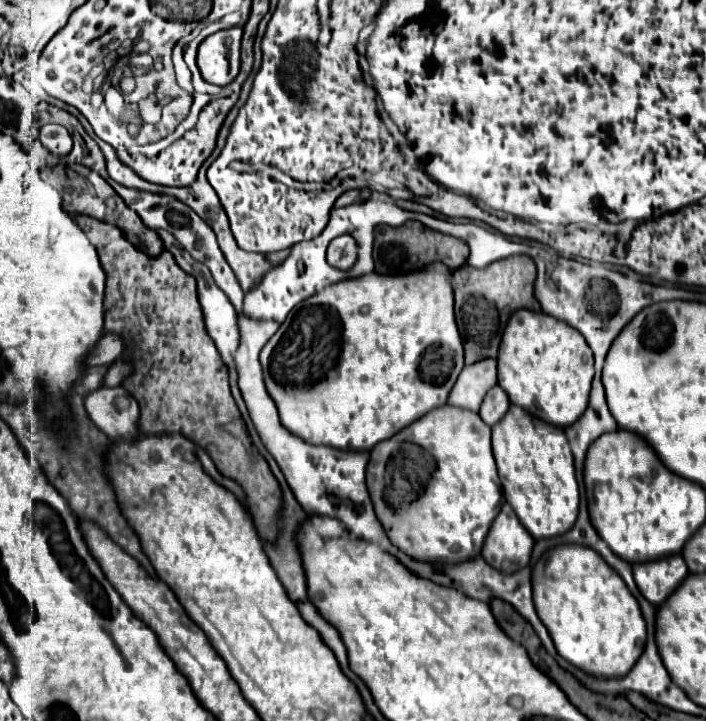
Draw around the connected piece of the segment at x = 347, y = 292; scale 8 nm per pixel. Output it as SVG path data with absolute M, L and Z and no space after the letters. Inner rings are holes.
M432 263L422 271L408 273L408 275L378 275L378 273L368 273L360 279L344 279L332 287L326 287L324 291L308 297L304 303L298 303L286 317L286 321L280 325L276 335L264 345L260 353L260 363L264 369L264 383L274 399L278 413L280 413L280 423L300 439L312 445L330 445L336 449L344 451L370 451L376 443L394 437L398 431L414 423L416 419L424 417L432 409L438 409L446 405L448 393L458 377L458 373L464 367L464 349L462 349L462 339L454 321L454 297L452 297L452 287L450 287L452 275L448 273L448 267L442 263Z

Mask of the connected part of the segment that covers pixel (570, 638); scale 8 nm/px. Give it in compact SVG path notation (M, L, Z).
M560 545L542 555L532 569L534 605L558 655L598 679L620 679L630 673L646 643L646 621L638 601L620 575L592 549Z

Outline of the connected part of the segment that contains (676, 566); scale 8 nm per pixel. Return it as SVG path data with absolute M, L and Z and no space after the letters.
M682 555L658 559L656 563L634 563L634 581L640 593L660 607L688 577L688 567Z

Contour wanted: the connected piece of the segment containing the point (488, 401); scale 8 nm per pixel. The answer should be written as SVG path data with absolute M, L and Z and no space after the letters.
M500 385L492 387L492 391L488 391L488 395L484 397L484 403L480 407L480 417L486 425L496 425L504 415L506 411L510 409L510 401L508 401L508 395L502 391Z

